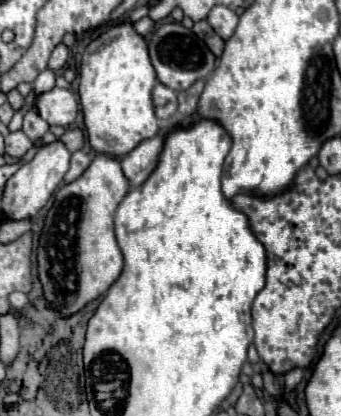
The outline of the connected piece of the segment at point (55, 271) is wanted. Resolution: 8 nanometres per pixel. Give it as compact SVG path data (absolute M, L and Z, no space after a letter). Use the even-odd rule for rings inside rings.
M96 156L78 180L64 184L56 192L54 206L46 214L36 258L44 300L48 306L54 306L62 318L70 318L70 314L84 310L92 300L104 296L118 280L124 260L114 236L114 212L128 190L130 184L122 174L120 160ZM102 208L104 224L100 224Z

